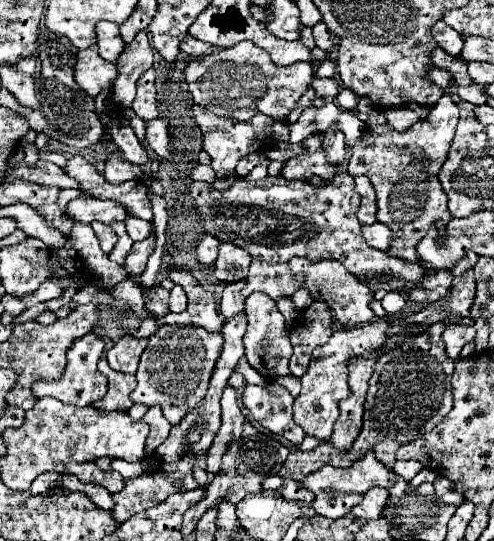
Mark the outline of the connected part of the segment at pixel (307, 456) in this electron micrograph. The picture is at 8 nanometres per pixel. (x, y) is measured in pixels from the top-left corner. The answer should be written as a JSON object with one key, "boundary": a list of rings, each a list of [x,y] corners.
{"boundary":[[[437,322],[429,326],[425,334],[415,336],[415,340],[405,340],[405,344],[399,344],[397,348],[393,348],[393,352],[387,352],[385,356],[381,356],[381,360],[377,360],[373,376],[369,380],[363,430],[359,438],[353,442],[351,450],[341,452],[333,448],[329,442],[323,442],[313,452],[293,450],[281,466],[279,476],[303,480],[307,472],[315,472],[325,464],[349,468],[351,462],[359,460],[369,450],[375,454],[379,462],[393,464],[395,454],[403,444],[421,438],[425,432],[431,432],[453,408],[451,374],[455,360],[449,358],[445,352],[445,342],[441,338],[443,328],[445,324]]]}

